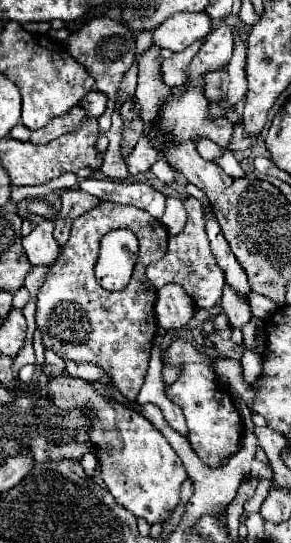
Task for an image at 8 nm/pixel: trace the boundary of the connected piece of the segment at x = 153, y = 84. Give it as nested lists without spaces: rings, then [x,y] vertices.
[[[151,46],[147,52],[143,52],[137,58],[137,62],[139,62],[139,86],[135,98],[141,106],[145,128],[153,128],[153,118],[157,116],[159,106],[169,96],[169,86],[163,86],[159,78],[159,70],[161,70],[159,48]]]

